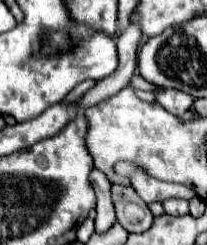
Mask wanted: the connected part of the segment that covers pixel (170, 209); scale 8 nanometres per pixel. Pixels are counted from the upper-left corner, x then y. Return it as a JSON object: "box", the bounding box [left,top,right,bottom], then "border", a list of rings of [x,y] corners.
{"box":[162,199,188,215],"border":[[[166,199],[162,201],[168,215],[186,215],[188,213],[188,201],[186,199]]]}

